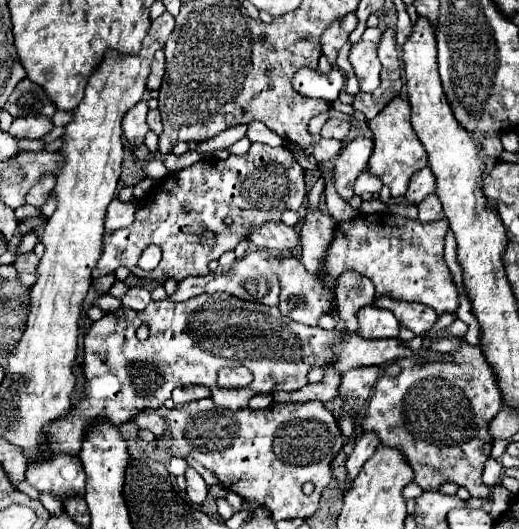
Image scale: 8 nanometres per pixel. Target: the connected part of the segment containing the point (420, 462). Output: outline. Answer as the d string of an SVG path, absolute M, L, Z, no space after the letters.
M460 339L460 347L456 351L450 351L448 355L448 361L430 361L418 355L402 357L384 367L374 387L374 395L370 397L362 429L374 431L380 437L380 441L388 443L390 447L400 447L410 467L414 469L414 481L424 491L438 491L440 485L452 481L460 487L466 487L472 497L486 499L490 497L490 487L482 483L482 469L492 449L488 421L494 419L496 413L502 409L502 395L496 389L496 377L492 375L492 369L488 367L480 347L468 345L464 339Z

